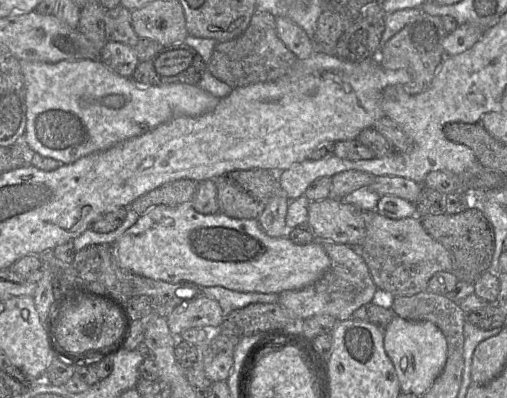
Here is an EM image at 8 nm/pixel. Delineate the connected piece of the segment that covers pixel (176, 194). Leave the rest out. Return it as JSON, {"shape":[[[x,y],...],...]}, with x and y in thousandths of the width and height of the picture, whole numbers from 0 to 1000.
{"shape":[[[355,450],[323,462],[260,508],[256,523],[274,543],[310,515],[349,518],[379,508],[391,457],[375,450]]]}

